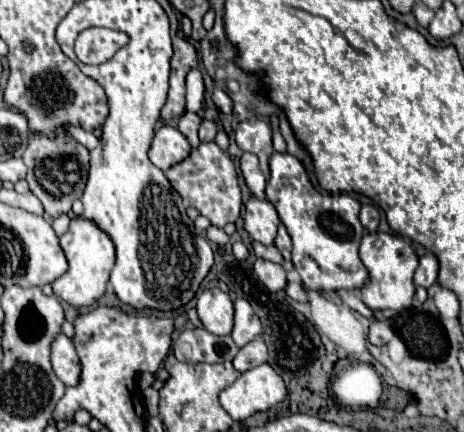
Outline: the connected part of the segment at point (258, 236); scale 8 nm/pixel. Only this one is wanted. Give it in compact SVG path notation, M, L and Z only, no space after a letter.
M251 198L245 204L245 230L251 234L253 240L261 242L263 246L271 246L277 236L279 216L271 202Z

